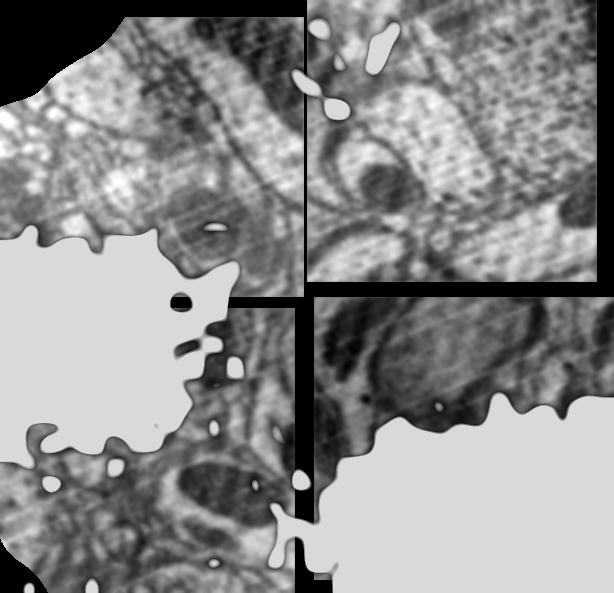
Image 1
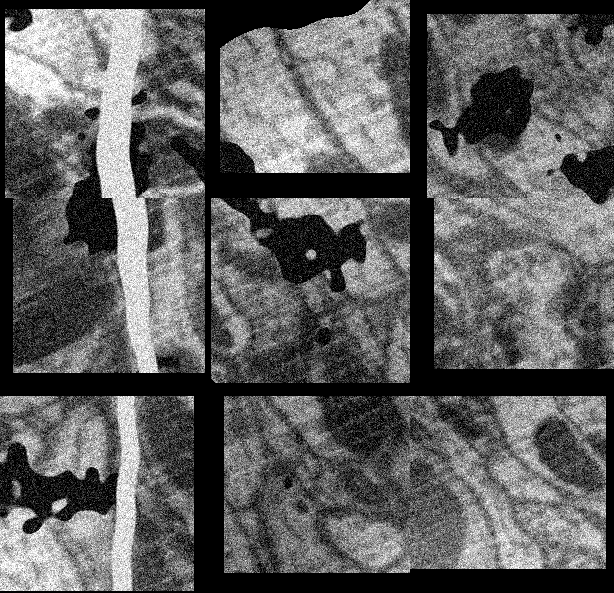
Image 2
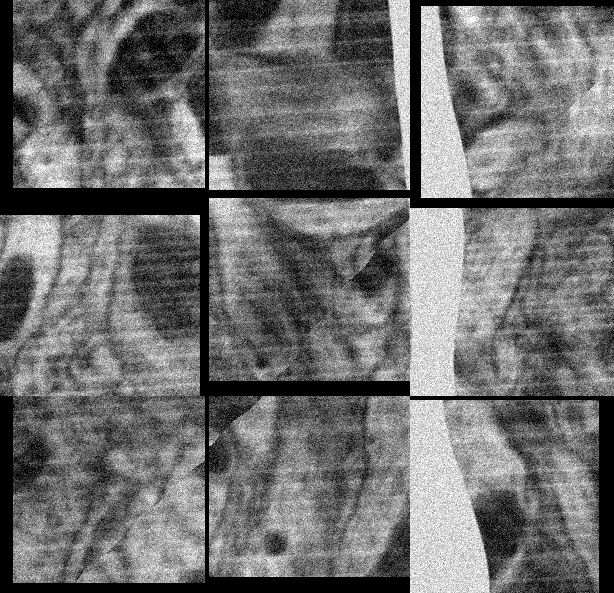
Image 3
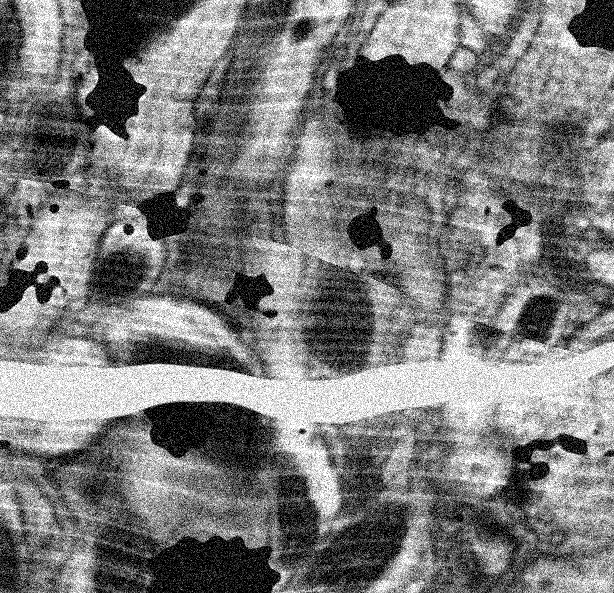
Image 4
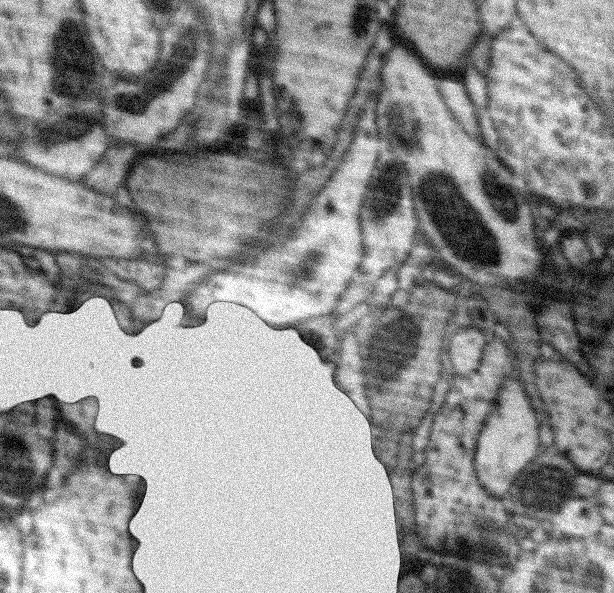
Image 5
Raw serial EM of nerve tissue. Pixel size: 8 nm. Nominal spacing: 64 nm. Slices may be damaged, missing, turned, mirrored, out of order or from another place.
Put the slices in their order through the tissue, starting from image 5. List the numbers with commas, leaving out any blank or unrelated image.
5, 1, 4, 3, 2

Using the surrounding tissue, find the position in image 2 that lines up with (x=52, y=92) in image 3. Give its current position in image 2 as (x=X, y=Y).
(x=526, y=303)

